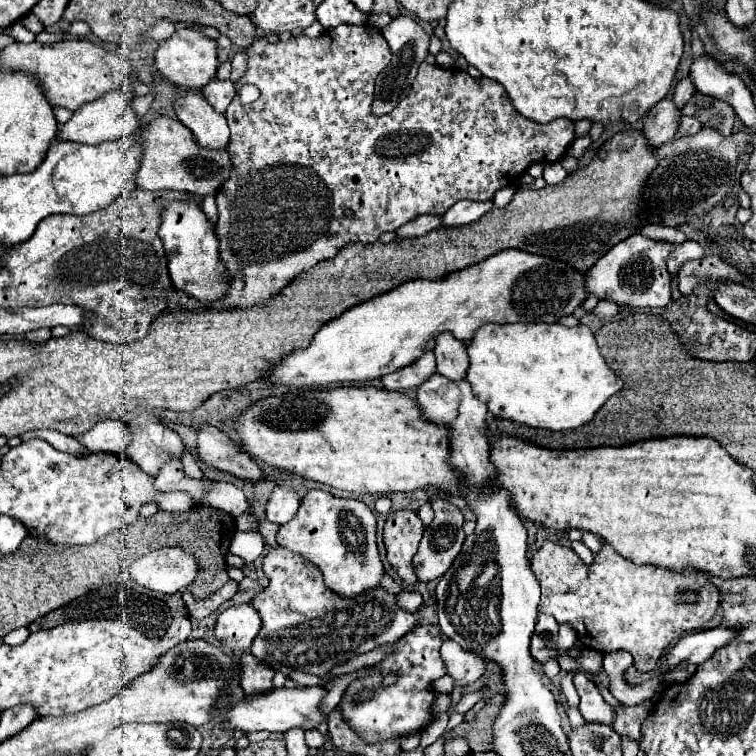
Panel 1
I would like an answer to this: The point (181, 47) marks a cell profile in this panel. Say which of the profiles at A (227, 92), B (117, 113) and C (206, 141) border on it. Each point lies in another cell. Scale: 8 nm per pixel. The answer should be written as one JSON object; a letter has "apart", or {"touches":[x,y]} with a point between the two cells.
{"A":{"touches":[207,83]},"B":"apart","C":{"touches":[192,89]}}

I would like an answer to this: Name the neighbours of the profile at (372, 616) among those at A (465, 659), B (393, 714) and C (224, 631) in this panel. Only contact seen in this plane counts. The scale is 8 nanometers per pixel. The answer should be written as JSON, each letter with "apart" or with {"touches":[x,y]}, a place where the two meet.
{"A":"apart","B":{"touches":[404,635]},"C":{"touches":[259,620]}}

